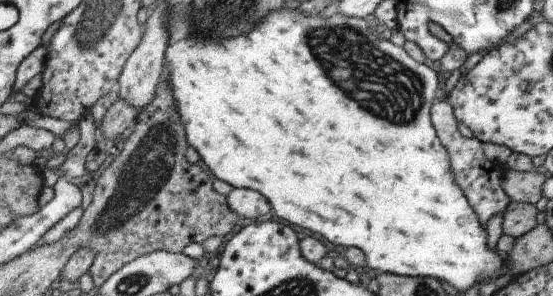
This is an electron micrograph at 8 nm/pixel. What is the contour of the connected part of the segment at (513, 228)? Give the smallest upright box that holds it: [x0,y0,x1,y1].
[501,202,537,238]

